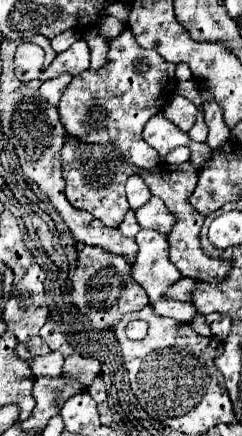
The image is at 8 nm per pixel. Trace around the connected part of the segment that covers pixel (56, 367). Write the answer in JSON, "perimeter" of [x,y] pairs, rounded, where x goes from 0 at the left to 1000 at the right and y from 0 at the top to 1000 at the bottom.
{"perimeter":[[[79,789],[70,807],[79,807],[79,817],[95,817],[128,835],[128,849],[153,867],[161,862],[219,862],[219,867],[252,862],[260,817],[244,807],[202,807],[186,817],[128,817],[95,789]]]}

